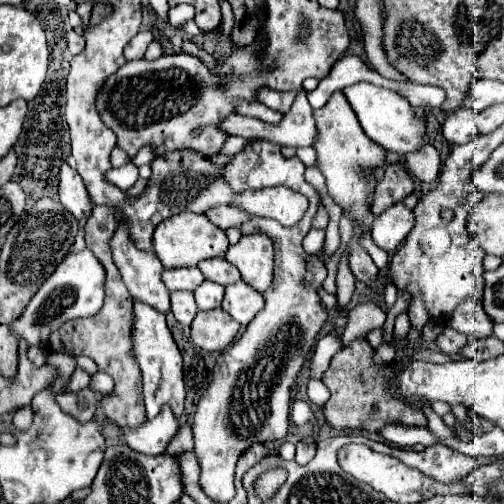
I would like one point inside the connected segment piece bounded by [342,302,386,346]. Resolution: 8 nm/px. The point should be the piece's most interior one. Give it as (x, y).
(365, 317)

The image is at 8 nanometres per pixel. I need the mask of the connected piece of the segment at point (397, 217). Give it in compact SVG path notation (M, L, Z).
M402 202L390 206L372 222L372 240L388 254L394 252L414 226L414 214Z

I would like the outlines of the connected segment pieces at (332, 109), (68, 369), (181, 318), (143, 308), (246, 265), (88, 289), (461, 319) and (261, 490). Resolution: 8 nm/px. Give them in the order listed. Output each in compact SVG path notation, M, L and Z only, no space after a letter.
M334 92L328 104L314 112L314 120L318 124L318 138L314 144L318 152L318 168L326 176L330 196L350 212L356 224L356 220L364 220L364 216L370 214L368 198L372 194L372 186L362 180L360 170L380 168L384 164L386 152L376 142L368 140L368 136L364 136L364 130L360 128L359 121L342 92Z
M50 352L48 364L58 366L58 372L60 372L60 378L52 384L52 390L56 394L64 394L64 386L68 386L70 376L72 376L72 372L76 368L76 358L70 356L70 354L62 354L62 352Z
M172 292L172 314L180 324L192 324L198 308L192 292Z
M134 300L134 324L132 324L132 352L142 370L144 382L144 404L146 416L154 418L162 410L164 404L172 408L172 414L180 418L184 412L184 380L182 380L182 354L166 326L166 318L162 312L156 312L152 306Z
M266 234L242 236L240 242L226 252L226 260L240 270L242 280L258 292L264 292L272 282L272 258L272 240Z
M84 248L82 252L68 254L28 302L22 316L12 322L10 332L16 336L16 340L24 340L28 346L46 348L50 334L58 330L64 322L72 318L94 316L100 310L104 302L104 278L106 274L102 264L88 248Z
M464 300L464 304L460 304L460 308L452 312L452 316L448 316L448 326L466 334L470 340L490 336L494 328L480 300Z
M276 468L276 470L270 470L270 472L264 472L258 482L256 482L256 492L262 500L270 498L286 480L286 472L282 468Z

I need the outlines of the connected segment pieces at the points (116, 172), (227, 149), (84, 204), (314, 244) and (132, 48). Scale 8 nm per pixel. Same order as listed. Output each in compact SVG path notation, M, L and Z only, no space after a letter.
M128 162L120 168L112 168L106 178L116 186L120 186L122 190L128 190L138 180L138 166L134 166L134 162Z
M230 136L226 142L228 142L228 144L224 144L224 152L222 152L222 154L230 154L230 156L242 152L244 146L248 144L248 140L246 140L246 138L240 138L240 136Z
M64 164L60 168L60 188L58 188L58 194L60 194L60 202L62 206L76 218L76 220L82 220L82 218L88 218L92 214L92 200L88 196L88 190L84 186L84 180L80 178L80 174L76 170L72 170L68 164Z
M312 228L308 232L308 236L304 238L304 250L308 254L318 254L320 248L324 244L324 230L318 230L318 228Z
M138 32L130 42L128 42L128 48L124 48L124 58L126 60L138 60L144 56L148 44L152 42L154 34L152 32Z

